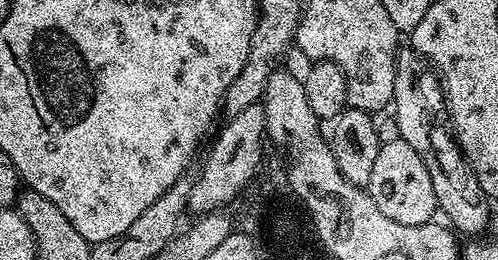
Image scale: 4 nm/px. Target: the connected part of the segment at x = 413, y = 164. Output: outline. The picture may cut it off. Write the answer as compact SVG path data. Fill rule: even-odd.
M394 137L392 141L382 141L379 156L375 156L375 165L371 168L371 180L367 187L371 200L375 200L379 212L391 216L391 220L399 220L399 224L423 224L434 221L438 213L437 197L435 188L431 188L431 176L427 173L427 164L419 160L419 152L415 152L415 148L411 148L411 144L407 144L402 138Z

